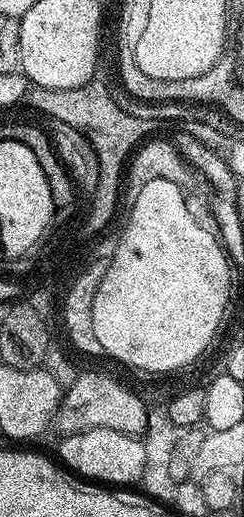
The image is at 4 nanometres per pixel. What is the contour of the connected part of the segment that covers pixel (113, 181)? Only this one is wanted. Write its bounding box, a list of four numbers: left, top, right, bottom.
[43,81,150,228]

